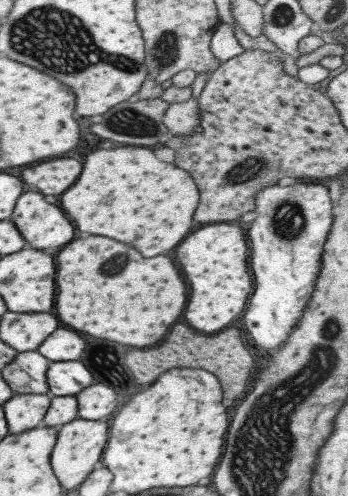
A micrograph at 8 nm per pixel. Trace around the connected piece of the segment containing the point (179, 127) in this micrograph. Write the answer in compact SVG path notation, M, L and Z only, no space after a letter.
M191 98L183 103L169 104L164 123L172 136L191 135L195 126L200 125L199 103L197 98Z

